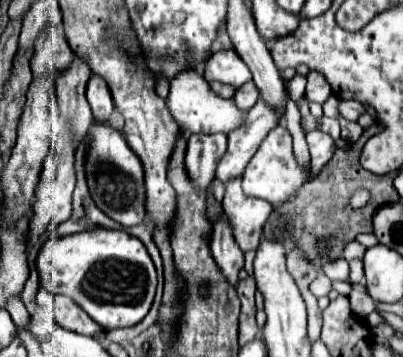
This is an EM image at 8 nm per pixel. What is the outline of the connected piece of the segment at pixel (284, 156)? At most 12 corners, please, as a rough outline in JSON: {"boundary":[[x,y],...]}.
{"boundary":[[291,134],[265,136],[241,180],[247,196],[271,204],[309,180],[295,162]]}

